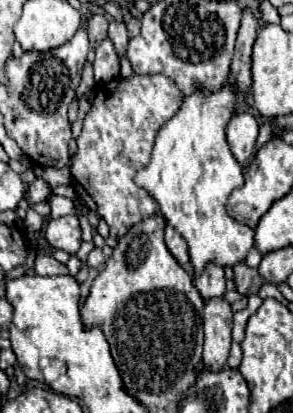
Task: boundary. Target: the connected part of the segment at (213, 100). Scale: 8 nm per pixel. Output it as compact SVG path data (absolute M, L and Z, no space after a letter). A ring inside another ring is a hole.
M235 84L221 86L209 94L197 86L193 94L183 98L177 114L161 126L151 162L137 172L137 184L149 190L159 202L159 214L185 236L195 274L201 272L209 260L221 266L233 266L245 258L255 242L255 230L227 214L227 200L233 190L241 188L243 170L237 160L231 158L225 128L243 104L243 96Z

